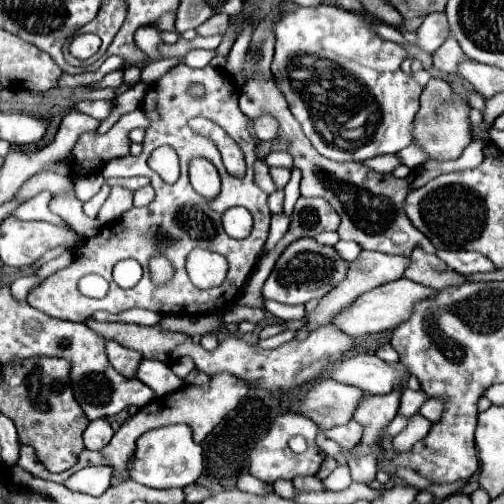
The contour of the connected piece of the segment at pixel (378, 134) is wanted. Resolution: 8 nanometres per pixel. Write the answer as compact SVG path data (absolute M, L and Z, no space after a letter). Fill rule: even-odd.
M320 4L314 8L298 6L294 12L276 20L274 26L276 52L272 72L276 84L318 154L336 162L362 162L380 154L396 154L412 144L412 120L418 110L422 86L400 70L402 60L410 56L408 50L402 44L378 38L368 24L370 20L358 12Z

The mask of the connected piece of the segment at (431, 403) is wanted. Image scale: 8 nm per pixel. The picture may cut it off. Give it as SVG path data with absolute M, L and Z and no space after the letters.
M430 398L421 406L419 413L435 423L441 418L444 406L445 401L443 399Z

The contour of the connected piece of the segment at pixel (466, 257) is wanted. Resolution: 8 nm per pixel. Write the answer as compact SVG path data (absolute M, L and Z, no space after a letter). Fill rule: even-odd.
M438 250L436 256L446 262L448 268L456 270L458 274L472 274L472 272L488 272L494 270L494 264L480 256L480 252L466 252L466 250Z

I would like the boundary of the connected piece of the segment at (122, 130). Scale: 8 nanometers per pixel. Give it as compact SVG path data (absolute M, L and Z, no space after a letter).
M142 110L124 114L106 134L88 132L80 134L76 148L70 150L70 170L76 178L96 176L102 172L106 162L130 154L130 130L146 128L148 118Z

